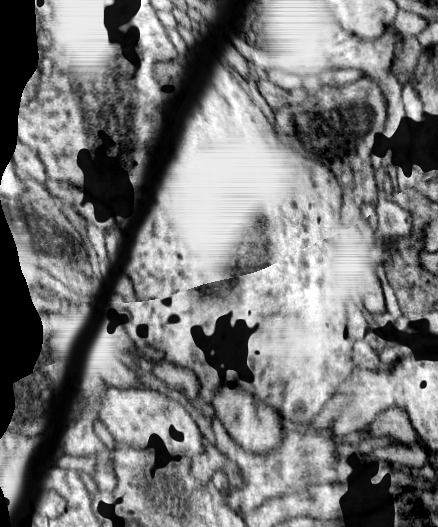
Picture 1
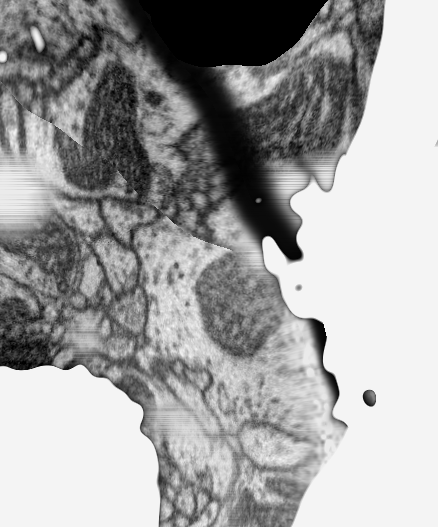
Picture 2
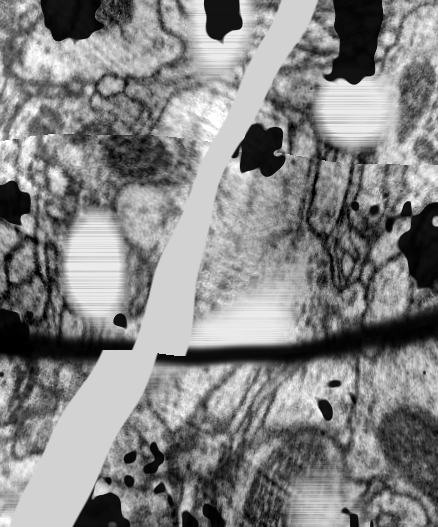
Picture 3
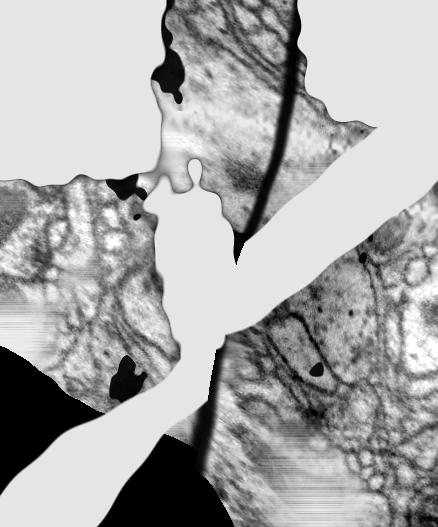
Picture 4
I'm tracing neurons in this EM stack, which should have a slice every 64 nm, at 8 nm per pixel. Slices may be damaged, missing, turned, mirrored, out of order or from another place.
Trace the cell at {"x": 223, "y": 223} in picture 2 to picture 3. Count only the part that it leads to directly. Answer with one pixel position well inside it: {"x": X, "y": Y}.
{"x": 325, "y": 211}

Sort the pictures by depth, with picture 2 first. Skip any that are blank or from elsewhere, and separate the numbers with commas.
2, 1, 4, 3

